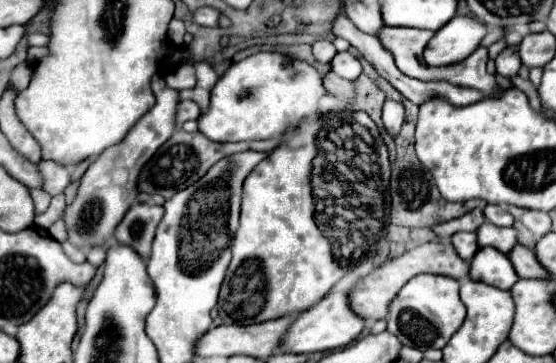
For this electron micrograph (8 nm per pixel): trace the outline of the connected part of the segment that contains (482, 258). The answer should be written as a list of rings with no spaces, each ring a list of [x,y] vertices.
[[[491,247],[479,249],[479,253],[475,253],[469,265],[471,265],[469,277],[473,281],[483,281],[499,289],[511,289],[519,279],[509,257]]]

